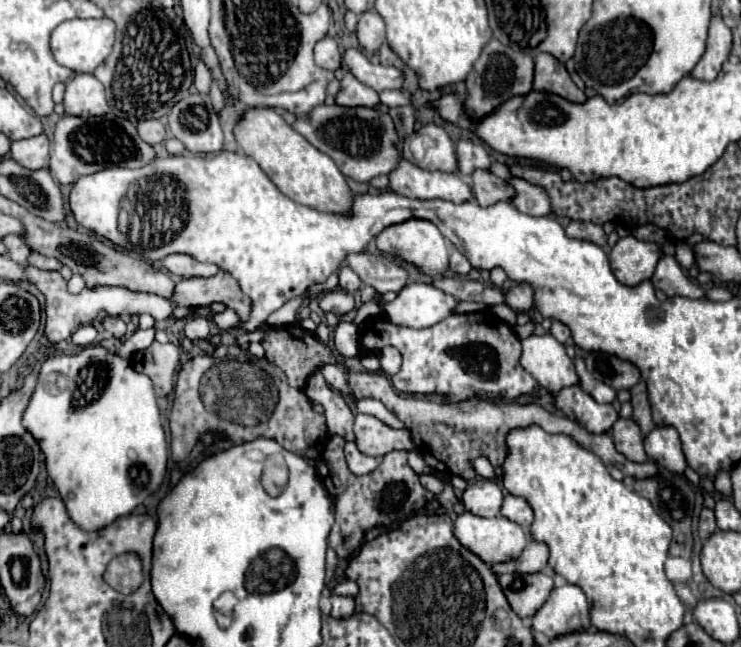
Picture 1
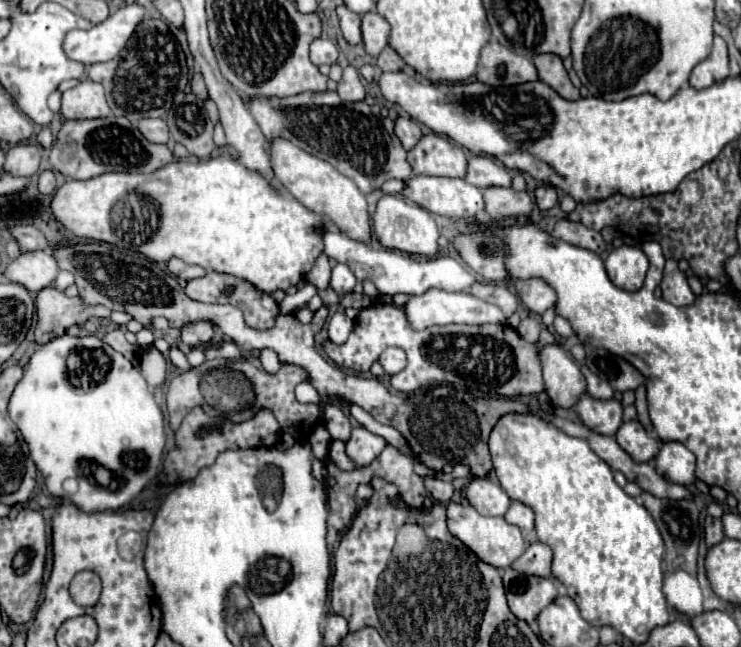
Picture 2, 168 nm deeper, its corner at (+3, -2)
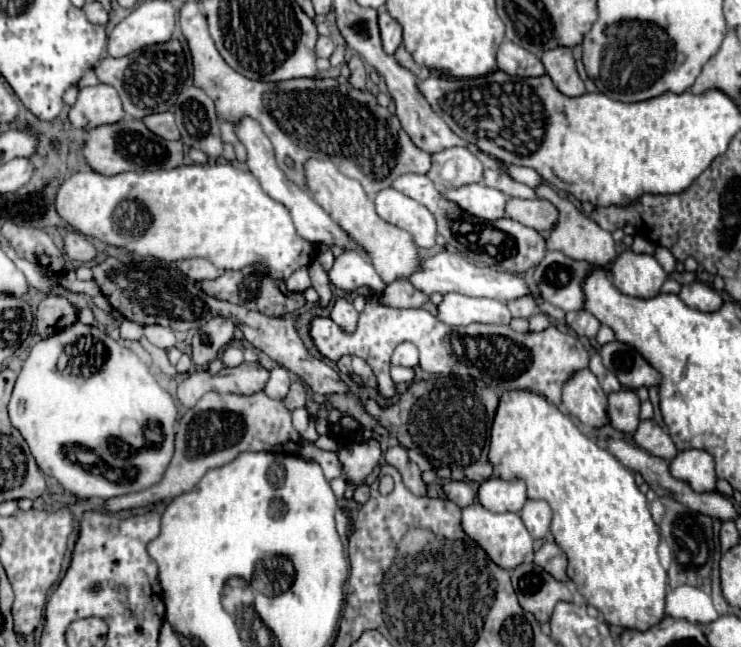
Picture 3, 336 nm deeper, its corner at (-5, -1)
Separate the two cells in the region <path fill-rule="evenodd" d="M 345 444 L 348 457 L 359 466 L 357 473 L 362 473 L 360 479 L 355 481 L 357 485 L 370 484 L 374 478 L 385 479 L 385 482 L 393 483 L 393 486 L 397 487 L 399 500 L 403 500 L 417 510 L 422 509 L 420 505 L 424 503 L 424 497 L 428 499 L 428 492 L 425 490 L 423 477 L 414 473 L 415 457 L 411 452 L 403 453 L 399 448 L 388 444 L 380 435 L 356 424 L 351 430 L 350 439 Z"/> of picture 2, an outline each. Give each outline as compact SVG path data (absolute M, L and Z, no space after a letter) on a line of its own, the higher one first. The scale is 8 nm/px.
M356 424L351 430L350 439L345 444L348 457L359 466L359 469L372 463L388 446L387 441L380 435Z
M388 444L372 463L358 469L357 473L362 475L355 483L370 484L374 478L385 479L385 482L397 487L399 500L420 510L424 497L428 499L428 492L425 490L423 477L414 473L414 461L415 457L411 452L403 453L399 448Z

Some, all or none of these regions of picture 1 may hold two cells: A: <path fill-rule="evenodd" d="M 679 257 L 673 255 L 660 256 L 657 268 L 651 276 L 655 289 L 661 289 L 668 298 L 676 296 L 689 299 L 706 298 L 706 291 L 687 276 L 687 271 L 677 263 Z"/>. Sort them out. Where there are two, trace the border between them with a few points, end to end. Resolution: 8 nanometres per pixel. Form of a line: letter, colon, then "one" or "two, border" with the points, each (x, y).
A: one

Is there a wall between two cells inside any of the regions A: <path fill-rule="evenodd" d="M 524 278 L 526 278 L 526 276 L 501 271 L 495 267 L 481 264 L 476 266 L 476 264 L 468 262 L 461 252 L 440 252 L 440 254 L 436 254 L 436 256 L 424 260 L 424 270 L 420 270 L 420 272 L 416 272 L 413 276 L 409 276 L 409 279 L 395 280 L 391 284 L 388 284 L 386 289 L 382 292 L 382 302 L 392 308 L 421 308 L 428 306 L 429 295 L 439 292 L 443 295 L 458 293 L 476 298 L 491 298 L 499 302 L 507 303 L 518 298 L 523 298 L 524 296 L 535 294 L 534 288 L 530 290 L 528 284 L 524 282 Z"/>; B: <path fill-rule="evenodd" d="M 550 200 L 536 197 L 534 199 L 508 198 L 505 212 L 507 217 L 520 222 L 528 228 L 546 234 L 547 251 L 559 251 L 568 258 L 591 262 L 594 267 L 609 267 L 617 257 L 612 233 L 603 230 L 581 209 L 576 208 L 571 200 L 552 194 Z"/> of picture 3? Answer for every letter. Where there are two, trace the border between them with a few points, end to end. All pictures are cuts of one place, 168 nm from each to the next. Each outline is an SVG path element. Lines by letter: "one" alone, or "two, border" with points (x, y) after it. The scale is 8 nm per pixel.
A: two, border (409, 279), (415, 287), (429, 294)
B: two, border (552, 202), (557, 210), (558, 217), (547, 234)

